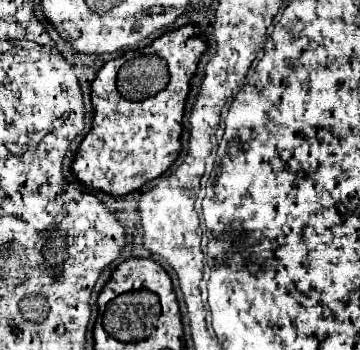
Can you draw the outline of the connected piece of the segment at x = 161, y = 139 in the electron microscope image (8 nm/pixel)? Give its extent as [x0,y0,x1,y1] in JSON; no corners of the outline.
[72,25,208,197]

